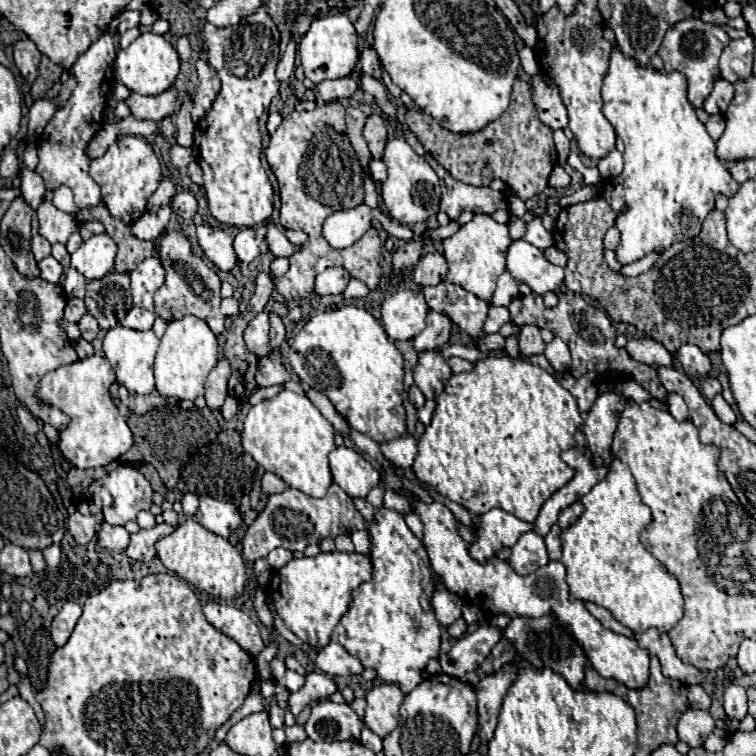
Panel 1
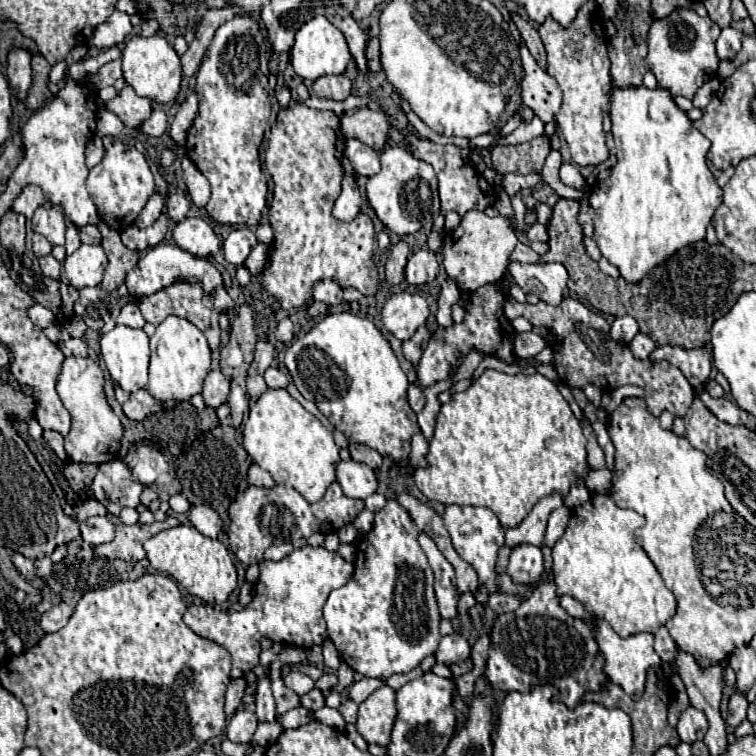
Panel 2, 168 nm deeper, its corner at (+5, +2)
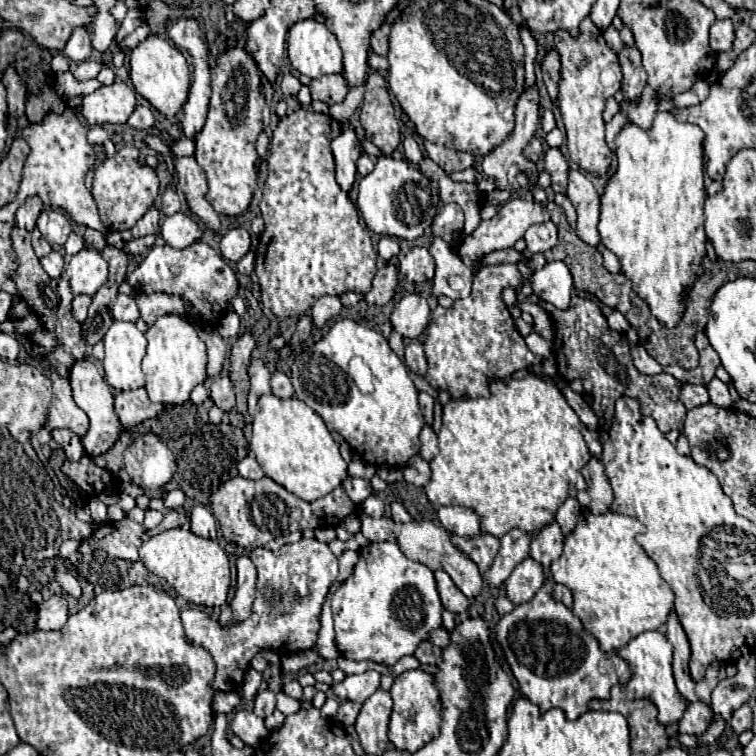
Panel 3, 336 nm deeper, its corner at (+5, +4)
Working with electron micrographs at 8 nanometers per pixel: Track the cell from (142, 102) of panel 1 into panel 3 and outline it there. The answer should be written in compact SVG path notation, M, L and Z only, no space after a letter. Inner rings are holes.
M121 80L87 94L81 104L81 116L87 124L123 124L135 110L135 92Z

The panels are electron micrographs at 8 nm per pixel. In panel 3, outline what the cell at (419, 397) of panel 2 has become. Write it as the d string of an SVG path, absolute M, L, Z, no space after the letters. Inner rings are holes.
M421 392L421 394L419 394L419 406L421 406L423 416L425 416L427 420L431 420L431 418L433 418L433 406L435 406L435 400L433 400L429 394Z

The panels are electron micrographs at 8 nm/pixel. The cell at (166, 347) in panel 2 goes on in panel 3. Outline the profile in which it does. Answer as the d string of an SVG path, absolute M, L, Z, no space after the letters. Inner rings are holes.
M165 314L157 318L153 326L145 332L147 338L147 354L143 358L143 374L147 378L145 390L149 394L151 402L159 404L183 404L189 400L191 390L197 384L203 384L207 380L205 376L205 344L197 336L197 330L191 322L179 318L177 314Z

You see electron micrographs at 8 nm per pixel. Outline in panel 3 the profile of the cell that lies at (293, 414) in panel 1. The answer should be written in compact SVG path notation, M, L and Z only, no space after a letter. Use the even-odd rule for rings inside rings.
M273 394L259 398L251 426L251 450L265 476L305 502L323 498L347 478L347 462L339 454L339 444L329 434L323 418L297 398L279 400Z

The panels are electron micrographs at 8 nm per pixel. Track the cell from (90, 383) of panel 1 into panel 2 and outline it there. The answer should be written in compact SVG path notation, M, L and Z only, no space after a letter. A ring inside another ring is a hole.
M91 356L85 358L65 358L59 382L57 382L57 394L63 402L63 406L71 414L71 430L65 436L65 452L71 462L83 462L83 464L103 464L111 462L119 454L119 442L123 438L123 426L121 420L115 416L111 406L107 404L105 392L103 392L103 370L99 362Z

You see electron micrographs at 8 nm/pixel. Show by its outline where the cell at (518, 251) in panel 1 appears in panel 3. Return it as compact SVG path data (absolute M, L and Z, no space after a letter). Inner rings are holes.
M547 262L541 270L533 272L529 282L533 286L533 294L537 294L541 300L553 304L559 310L569 308L573 278L563 262Z

